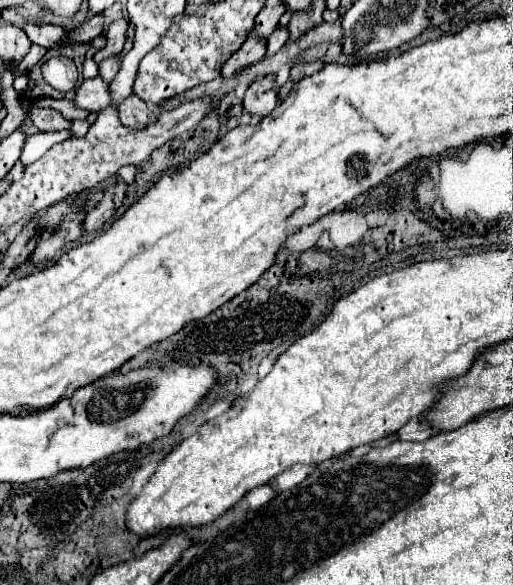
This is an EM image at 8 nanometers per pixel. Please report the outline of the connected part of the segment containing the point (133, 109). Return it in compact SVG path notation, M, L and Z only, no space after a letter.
M136 95L128 97L128 101L124 101L124 105L120 105L120 121L122 125L130 127L130 129L144 129L150 123L150 117L156 117L152 113L152 109Z

